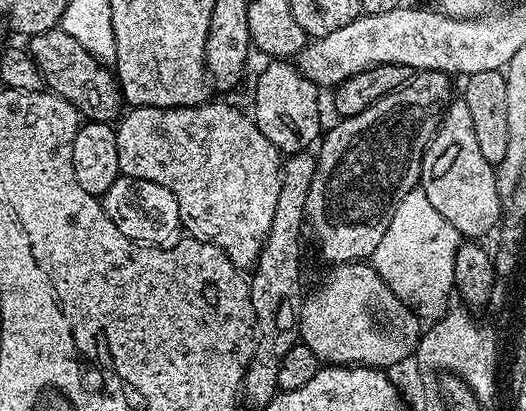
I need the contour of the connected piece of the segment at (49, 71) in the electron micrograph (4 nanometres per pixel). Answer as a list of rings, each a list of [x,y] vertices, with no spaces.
[[[56,28],[49,32],[30,35],[29,53],[41,72],[46,89],[73,104],[84,119],[92,122],[114,123],[120,117],[125,103],[119,88],[119,79],[99,59],[81,48],[69,32]]]

